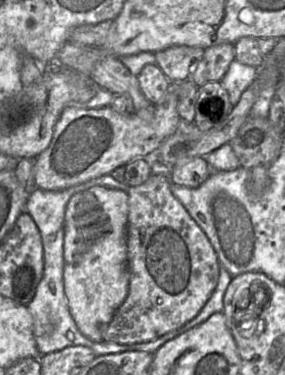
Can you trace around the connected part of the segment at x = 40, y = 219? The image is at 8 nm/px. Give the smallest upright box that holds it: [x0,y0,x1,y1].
[25,186,182,355]

